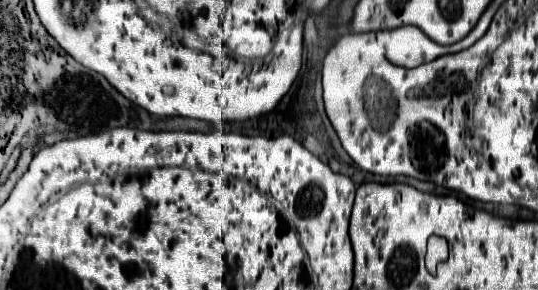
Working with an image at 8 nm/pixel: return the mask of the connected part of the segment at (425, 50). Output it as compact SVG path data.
M481 19L477 21L473 31L465 39L453 45L439 45L431 41L419 27L413 27L413 25L405 25L405 27L383 31L383 33L385 33L385 57L393 61L395 65L401 65L407 69L433 61L439 55L463 51L471 47L479 37L485 35L485 31L481 31Z

